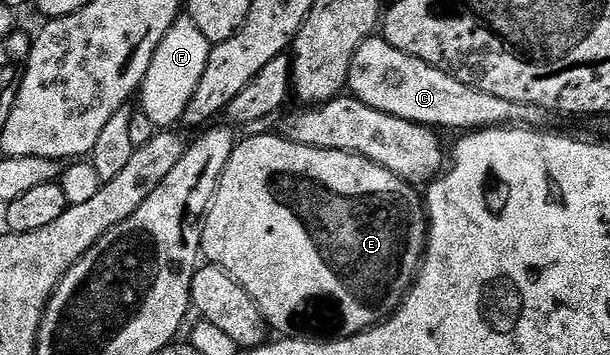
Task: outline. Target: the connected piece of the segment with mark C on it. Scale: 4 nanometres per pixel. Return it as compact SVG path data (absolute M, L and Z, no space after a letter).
M372 37L364 39L359 48L353 53L353 61L351 62L351 68L349 69L349 77L347 78L347 87L350 94L354 98L359 99L365 105L369 105L373 109L377 109L381 113L389 113L393 117L401 117L405 121L413 121L419 123L422 127L429 127L432 129L440 129L444 127L447 131L455 131L454 133L466 133L472 129L482 129L492 125L526 125L536 129L543 129L548 126L547 123L550 119L553 119L552 112L548 111L546 107L541 105L533 105L532 103L518 103L517 101L505 101L501 97L493 97L493 93L481 93L481 89L473 89L469 85L465 85L461 81L457 81L457 77L449 77L449 73L441 73L441 69L437 69L433 65L429 65L425 61L421 61L417 57L413 57L409 53L401 53L401 49L393 49L393 45L389 45L382 37Z

